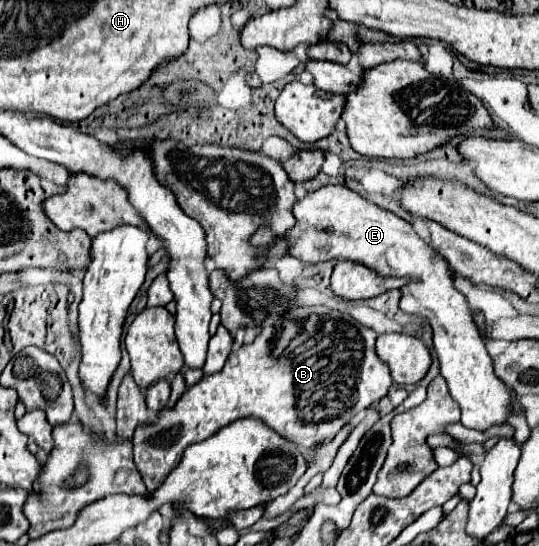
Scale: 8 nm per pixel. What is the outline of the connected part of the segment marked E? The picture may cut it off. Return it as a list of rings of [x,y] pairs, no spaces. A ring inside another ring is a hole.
[[[324,186],[316,192],[306,194],[302,200],[294,204],[294,216],[296,216],[296,226],[288,232],[290,236],[290,256],[302,258],[308,264],[338,258],[338,260],[352,260],[358,264],[364,264],[368,268],[374,268],[382,276],[410,276],[414,278],[406,286],[400,288],[400,308],[406,314],[416,314],[422,316],[430,326],[432,326],[432,340],[434,340],[434,350],[440,362],[440,374],[448,382],[450,396],[458,402],[462,410],[462,424],[474,430],[486,430],[492,424],[506,422],[508,414],[508,404],[510,404],[510,394],[506,390],[506,384],[494,374],[494,364],[492,358],[486,352],[486,346],[480,338],[480,332],[472,320],[472,312],[466,304],[464,294],[454,286],[454,272],[450,270],[450,264],[446,258],[442,258],[424,238],[416,234],[410,222],[402,220],[400,216],[382,210],[380,206],[364,200],[358,196],[354,190],[346,186]]]

